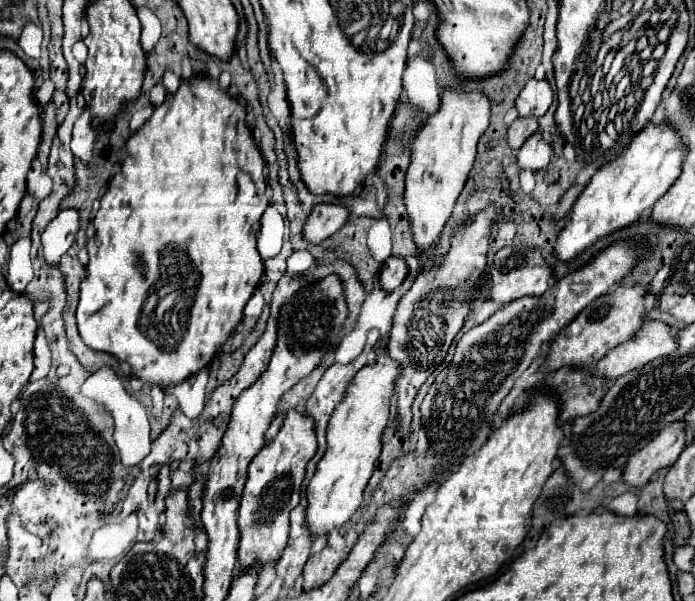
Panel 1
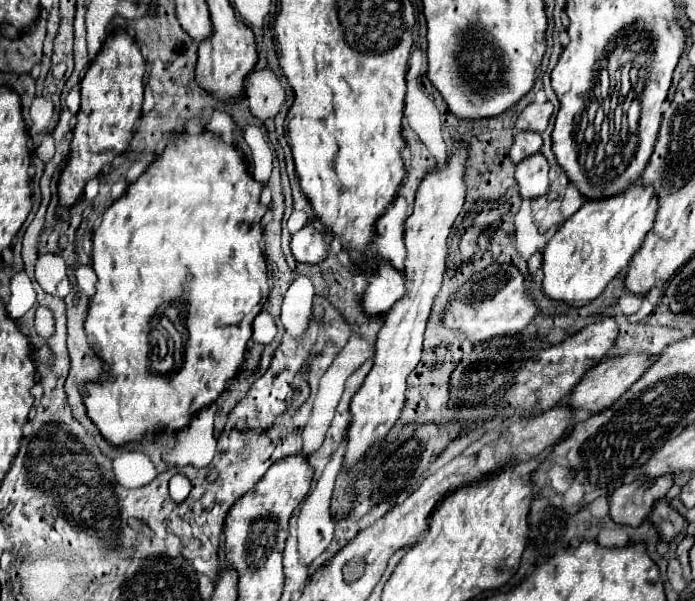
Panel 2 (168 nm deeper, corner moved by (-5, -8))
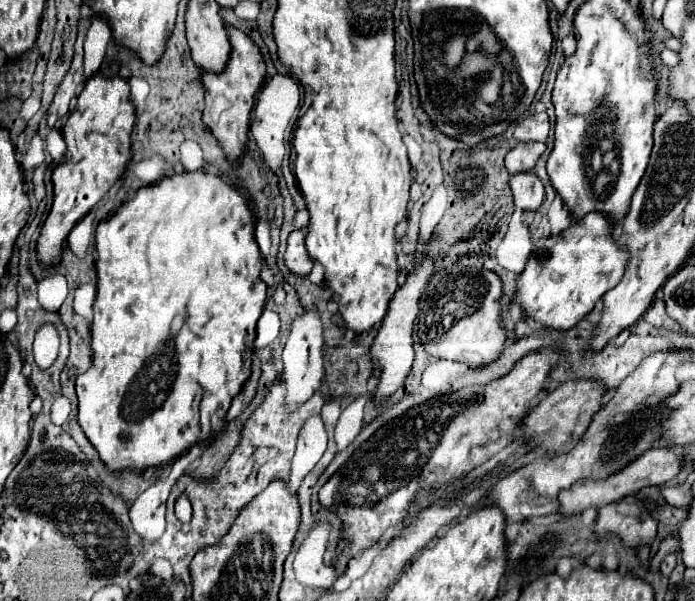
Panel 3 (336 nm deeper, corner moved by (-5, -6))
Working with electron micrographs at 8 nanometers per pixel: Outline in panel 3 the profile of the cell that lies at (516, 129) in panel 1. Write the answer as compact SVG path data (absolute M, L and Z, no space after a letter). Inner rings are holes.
M533 141L533 143L519 143L513 147L507 157L505 157L505 167L511 175L521 173L521 171L533 171L537 159L545 151L545 143Z

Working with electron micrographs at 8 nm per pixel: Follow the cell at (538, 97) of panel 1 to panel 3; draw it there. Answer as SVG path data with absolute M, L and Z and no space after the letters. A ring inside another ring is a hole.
M533 113L515 127L517 141L545 141L549 135L549 117L547 113Z

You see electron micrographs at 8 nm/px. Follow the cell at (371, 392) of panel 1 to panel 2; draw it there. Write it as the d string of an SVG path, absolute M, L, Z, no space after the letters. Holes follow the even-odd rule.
M463 147L455 149L453 157L447 161L447 167L429 173L419 185L413 213L405 221L405 295L385 315L381 331L377 333L373 367L367 379L363 381L363 387L351 399L353 419L349 427L347 453L343 459L345 467L355 467L363 459L367 449L371 449L375 443L385 441L387 431L401 415L405 401L405 381L421 359L423 331L431 313L433 299L441 289L447 259L447 237L465 201L465 161L467 151Z

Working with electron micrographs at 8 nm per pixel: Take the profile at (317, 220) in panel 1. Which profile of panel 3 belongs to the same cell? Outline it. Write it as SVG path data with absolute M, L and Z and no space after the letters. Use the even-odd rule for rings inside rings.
M307 229L293 231L287 241L285 265L289 267L289 271L293 271L297 275L309 275L309 271L313 267L313 259L309 257L307 247L305 247L305 235L307 235Z

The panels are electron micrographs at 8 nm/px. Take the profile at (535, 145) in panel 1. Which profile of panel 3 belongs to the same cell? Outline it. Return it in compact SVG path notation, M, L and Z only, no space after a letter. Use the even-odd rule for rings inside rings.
M535 171L515 173L509 179L509 185L511 185L513 197L515 197L517 209L523 209L523 211L539 209L543 197L545 197L545 189L543 189L543 183Z

